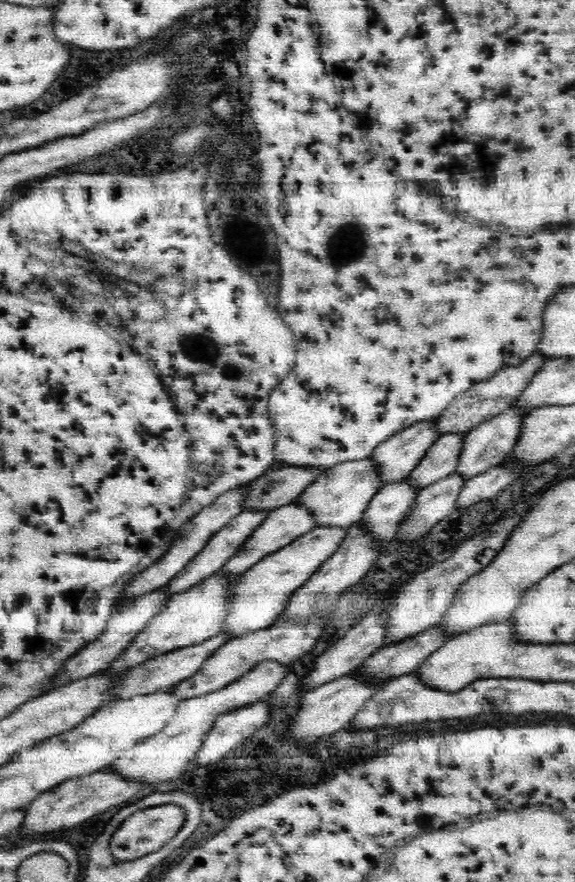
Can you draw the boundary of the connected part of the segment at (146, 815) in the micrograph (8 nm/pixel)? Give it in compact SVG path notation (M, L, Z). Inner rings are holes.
M160 804L152 807L142 807L135 814L122 821L114 830L110 838L109 849L112 856L121 861L140 858L162 848L182 828L186 820L184 810L176 804Z

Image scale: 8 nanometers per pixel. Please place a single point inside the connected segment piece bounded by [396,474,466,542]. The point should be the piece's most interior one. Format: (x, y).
(433, 503)

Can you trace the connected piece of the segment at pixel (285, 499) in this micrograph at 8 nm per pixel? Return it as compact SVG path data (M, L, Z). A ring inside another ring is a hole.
M290 466L266 471L249 484L243 510L276 510L295 502L326 468Z

